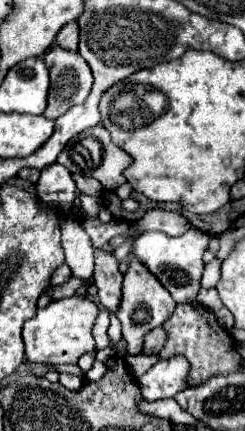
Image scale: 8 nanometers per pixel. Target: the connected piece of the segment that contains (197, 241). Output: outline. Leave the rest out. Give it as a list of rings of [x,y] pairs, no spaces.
[[[190,228],[184,236],[178,238],[166,236],[162,232],[144,232],[132,246],[132,258],[142,262],[164,284],[164,288],[170,290],[176,302],[194,302],[204,272],[202,254],[206,252],[206,246],[208,246],[208,234],[196,228]]]

